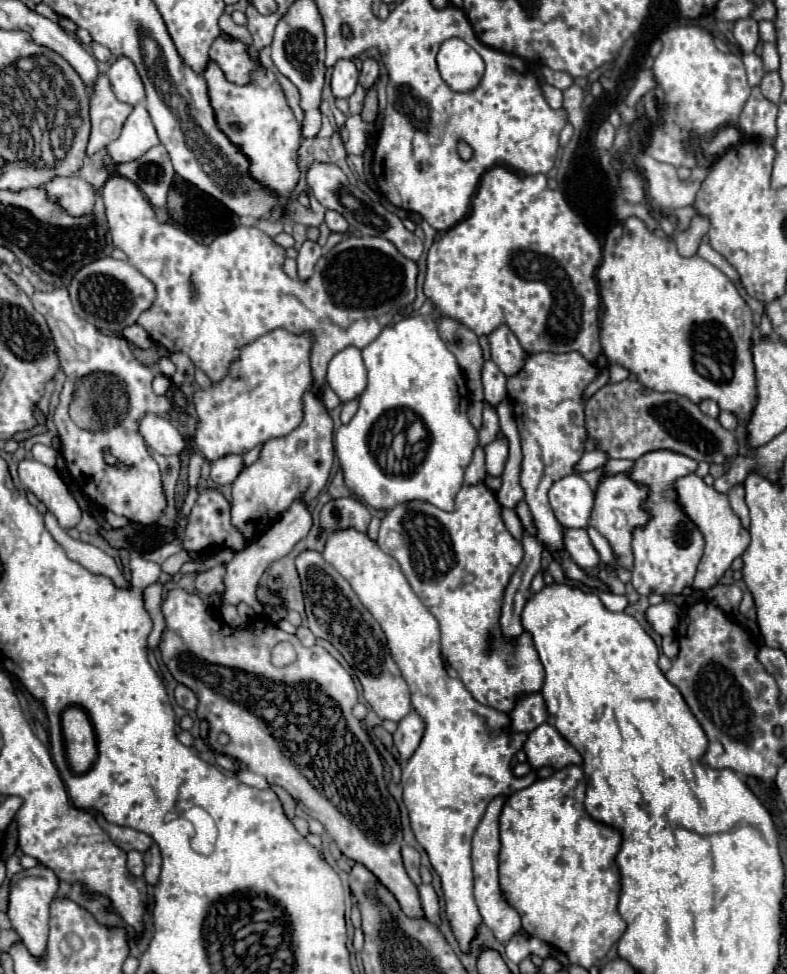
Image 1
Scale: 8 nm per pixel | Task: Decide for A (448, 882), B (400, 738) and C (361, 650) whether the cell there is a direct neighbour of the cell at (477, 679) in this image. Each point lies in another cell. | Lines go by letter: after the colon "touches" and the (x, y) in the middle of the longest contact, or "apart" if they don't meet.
A: touches (418, 597)
B: apart
C: apart

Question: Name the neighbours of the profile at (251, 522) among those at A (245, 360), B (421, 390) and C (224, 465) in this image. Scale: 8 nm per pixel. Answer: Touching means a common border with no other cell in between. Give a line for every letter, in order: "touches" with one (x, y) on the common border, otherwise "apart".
A: touches (296, 426)
B: touches (332, 441)
C: touches (237, 475)

